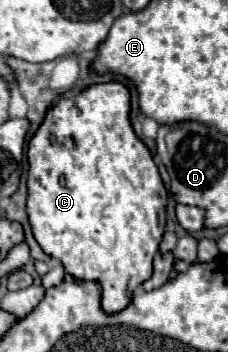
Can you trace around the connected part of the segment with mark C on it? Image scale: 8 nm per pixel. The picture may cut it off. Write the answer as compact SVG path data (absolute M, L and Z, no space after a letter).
M105 82L105 84L93 84L83 88L79 94L69 96L69 98L59 98L53 102L53 106L47 110L45 120L33 134L33 138L27 144L27 160L29 160L29 176L27 176L27 214L29 214L29 224L33 230L33 236L37 238L39 246L45 250L45 254L59 258L69 274L73 274L77 280L97 280L103 290L103 300L101 306L107 314L113 314L117 310L123 310L129 304L129 298L141 282L151 278L153 274L153 256L159 250L161 236L165 232L165 206L167 206L167 190L163 186L163 180L159 176L159 170L153 162L153 156L149 148L137 138L133 126L131 126L131 94L129 88L121 82Z

